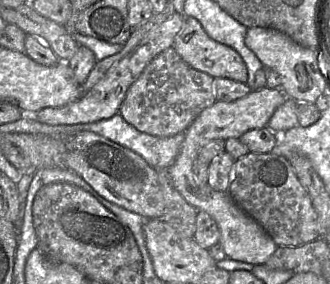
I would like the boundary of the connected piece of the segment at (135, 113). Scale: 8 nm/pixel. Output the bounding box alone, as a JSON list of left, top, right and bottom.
[119,46,216,137]

